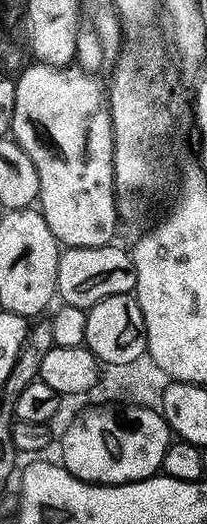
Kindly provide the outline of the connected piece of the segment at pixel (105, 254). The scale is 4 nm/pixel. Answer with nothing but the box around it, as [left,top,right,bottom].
[55,243,135,310]

